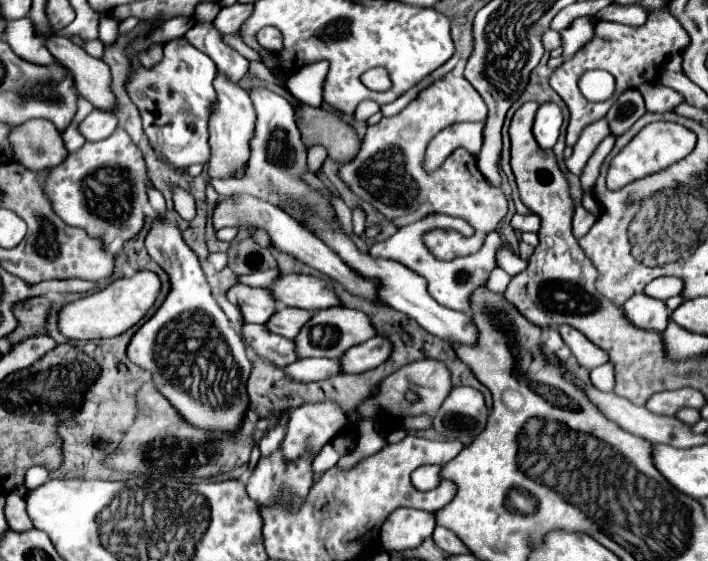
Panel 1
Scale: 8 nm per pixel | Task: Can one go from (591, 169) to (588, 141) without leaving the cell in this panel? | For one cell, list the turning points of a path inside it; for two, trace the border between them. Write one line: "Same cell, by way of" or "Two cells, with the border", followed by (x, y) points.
Two cells, with the border (580, 177), (584, 166), (588, 163), (594, 150), (596, 150), (600, 142), (608, 134), (611, 134)

